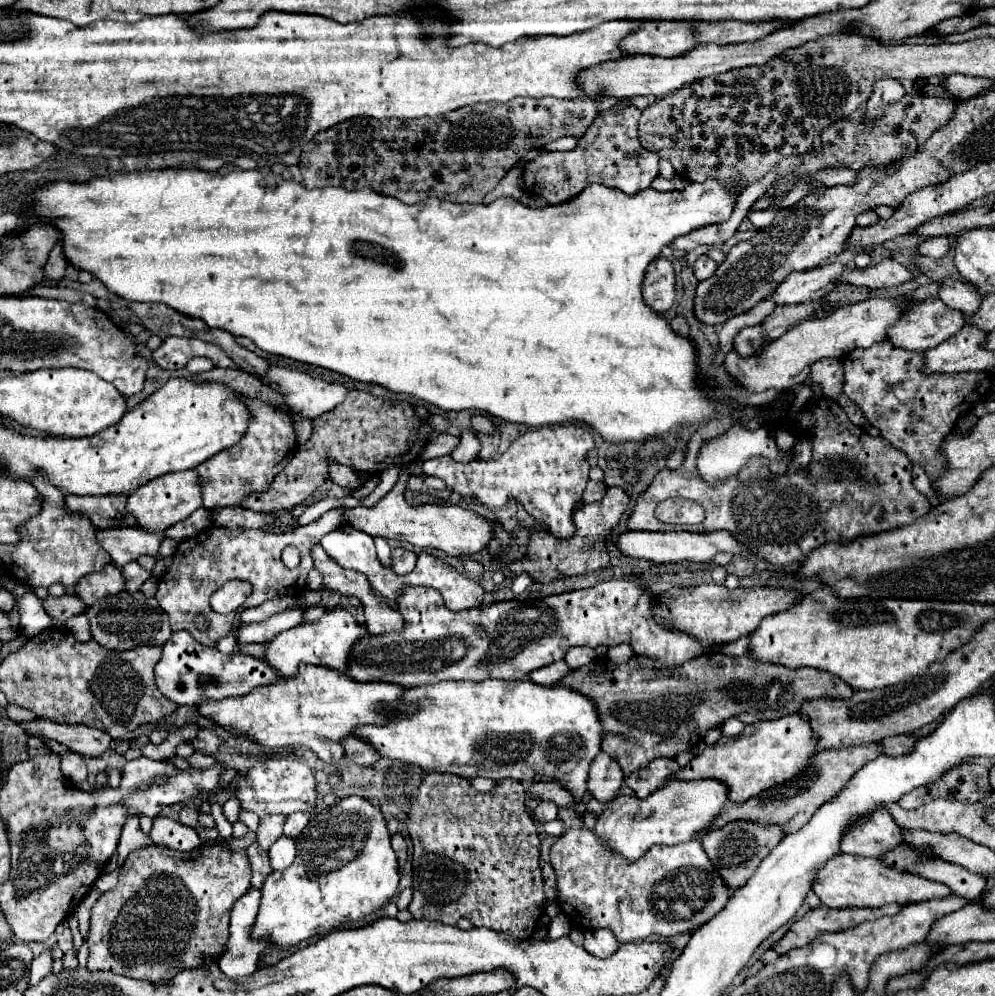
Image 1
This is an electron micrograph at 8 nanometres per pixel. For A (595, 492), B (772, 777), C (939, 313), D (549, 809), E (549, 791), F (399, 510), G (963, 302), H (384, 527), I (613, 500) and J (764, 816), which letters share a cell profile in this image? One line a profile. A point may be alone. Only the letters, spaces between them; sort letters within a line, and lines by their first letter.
A
B
C
D
E
F H
G
I
J

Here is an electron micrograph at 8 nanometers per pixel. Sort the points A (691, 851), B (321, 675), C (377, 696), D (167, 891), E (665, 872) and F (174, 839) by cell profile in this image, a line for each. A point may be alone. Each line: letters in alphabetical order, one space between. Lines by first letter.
A E
B C
D
F

